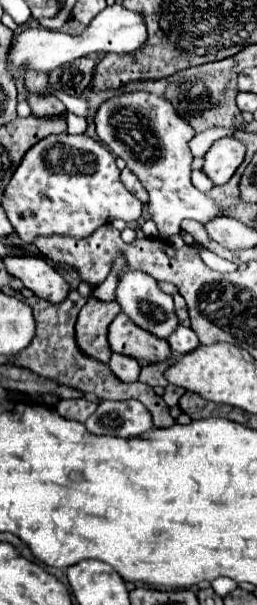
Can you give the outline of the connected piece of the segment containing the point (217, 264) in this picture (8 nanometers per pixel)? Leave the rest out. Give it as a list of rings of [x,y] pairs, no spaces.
[[[195,242],[193,245],[200,250],[200,257],[202,258],[203,262],[212,270],[227,273],[236,271],[238,269],[238,266],[233,262],[224,260],[200,244]]]

